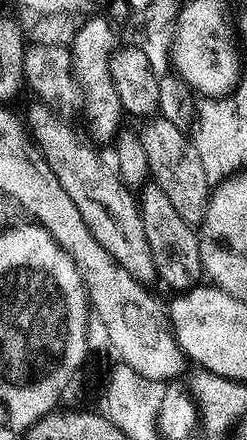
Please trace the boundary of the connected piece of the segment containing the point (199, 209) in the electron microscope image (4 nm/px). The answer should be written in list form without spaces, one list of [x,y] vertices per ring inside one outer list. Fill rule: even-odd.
[[[161,116],[146,120],[139,129],[144,154],[147,157],[148,176],[152,184],[158,185],[171,199],[171,207],[181,218],[190,223],[199,223],[205,218],[205,206],[208,204],[210,188],[207,187],[207,174],[199,155],[195,151],[192,140],[179,128]]]

